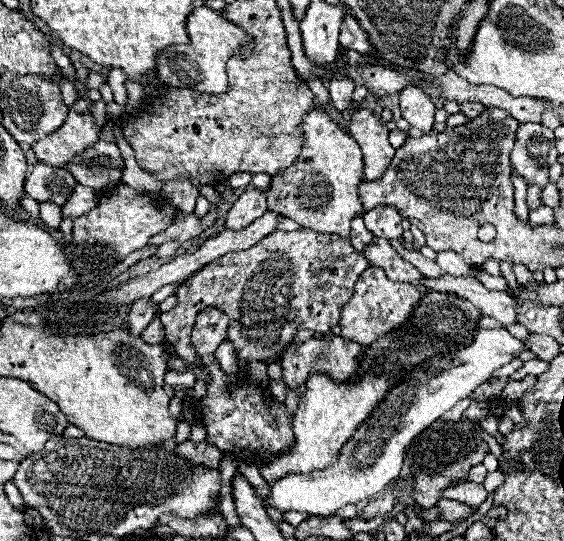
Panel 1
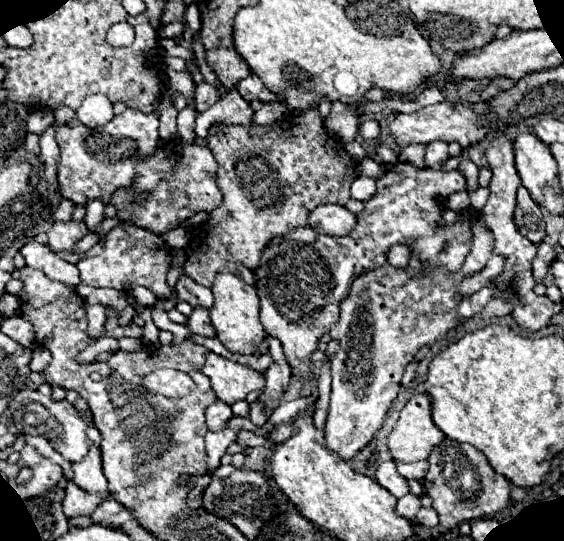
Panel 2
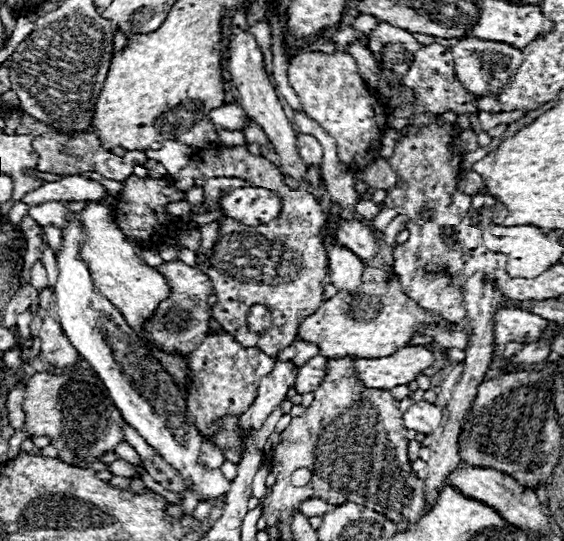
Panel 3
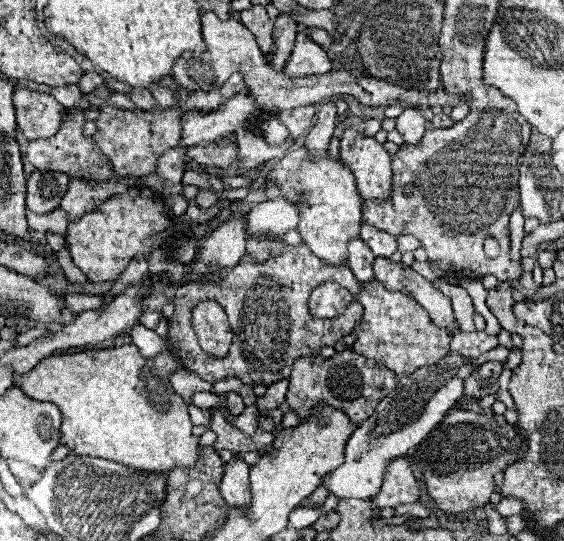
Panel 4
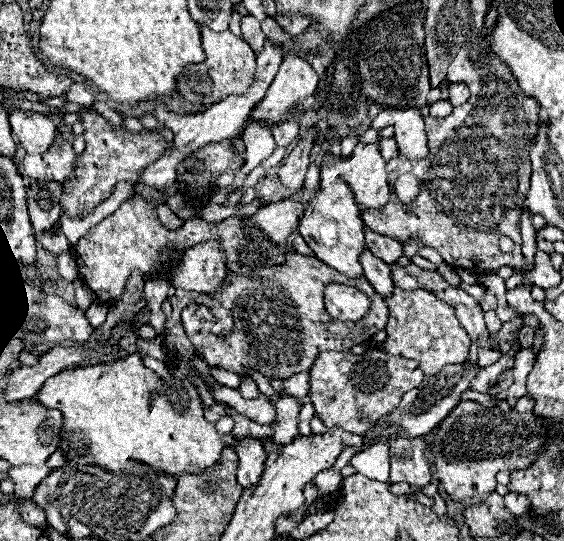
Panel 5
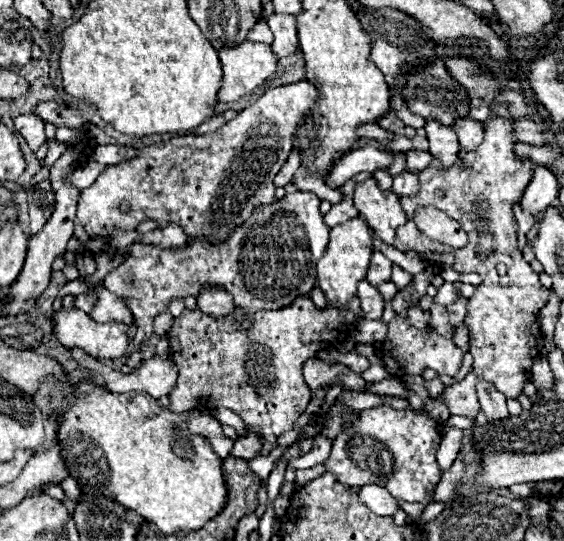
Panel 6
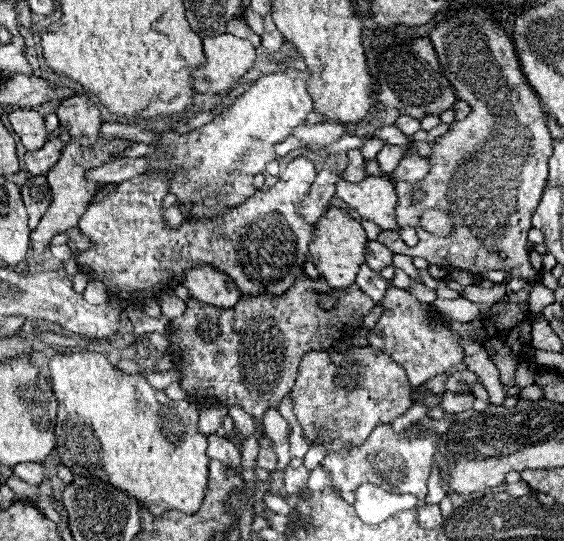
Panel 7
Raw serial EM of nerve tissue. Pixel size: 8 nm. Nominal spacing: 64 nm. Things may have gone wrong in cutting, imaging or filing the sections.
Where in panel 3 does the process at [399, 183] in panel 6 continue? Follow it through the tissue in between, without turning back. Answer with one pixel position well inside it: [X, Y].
[421, 417]

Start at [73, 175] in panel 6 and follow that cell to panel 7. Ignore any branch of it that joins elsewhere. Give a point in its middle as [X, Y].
[120, 170]

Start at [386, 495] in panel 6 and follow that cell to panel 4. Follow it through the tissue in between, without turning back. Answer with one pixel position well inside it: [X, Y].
[408, 415]

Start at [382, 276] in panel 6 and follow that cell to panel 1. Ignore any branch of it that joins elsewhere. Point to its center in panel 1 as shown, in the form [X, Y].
[385, 222]

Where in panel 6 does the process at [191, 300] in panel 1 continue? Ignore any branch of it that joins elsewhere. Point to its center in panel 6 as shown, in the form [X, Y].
[258, 373]

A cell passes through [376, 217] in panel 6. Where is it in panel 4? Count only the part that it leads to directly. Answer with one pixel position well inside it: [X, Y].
[371, 163]

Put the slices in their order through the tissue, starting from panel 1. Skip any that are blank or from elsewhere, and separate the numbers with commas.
1, 3, 4, 5, 7, 2, 6

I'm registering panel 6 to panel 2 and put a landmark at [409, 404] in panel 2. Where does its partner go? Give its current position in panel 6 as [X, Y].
[232, 93]

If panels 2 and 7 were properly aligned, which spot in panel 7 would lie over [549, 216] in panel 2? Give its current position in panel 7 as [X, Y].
[17, 194]

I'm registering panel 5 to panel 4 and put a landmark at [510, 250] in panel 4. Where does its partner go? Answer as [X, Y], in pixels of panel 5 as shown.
[525, 240]

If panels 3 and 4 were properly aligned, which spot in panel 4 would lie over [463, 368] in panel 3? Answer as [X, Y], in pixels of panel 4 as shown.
[358, 90]

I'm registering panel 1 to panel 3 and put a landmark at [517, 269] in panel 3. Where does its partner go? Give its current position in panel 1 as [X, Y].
[249, 56]

